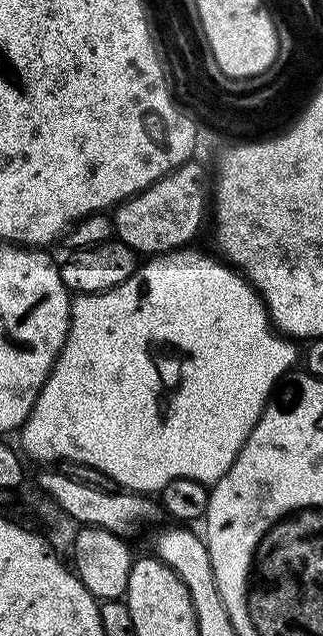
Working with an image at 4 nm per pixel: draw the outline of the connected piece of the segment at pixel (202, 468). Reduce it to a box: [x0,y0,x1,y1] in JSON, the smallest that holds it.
[19,247,299,495]

